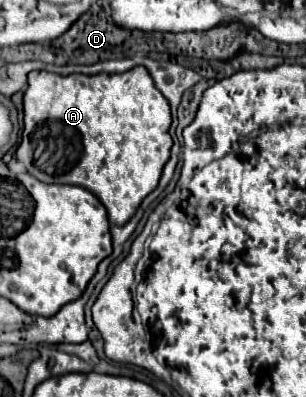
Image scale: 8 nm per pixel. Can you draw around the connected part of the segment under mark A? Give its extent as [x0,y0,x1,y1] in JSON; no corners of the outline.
[16,66,172,224]

